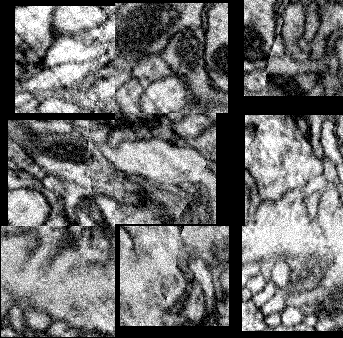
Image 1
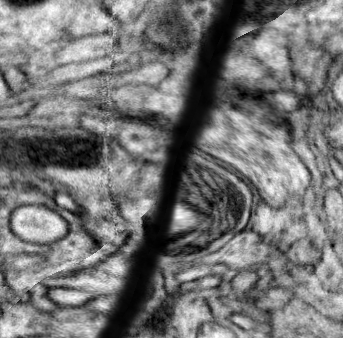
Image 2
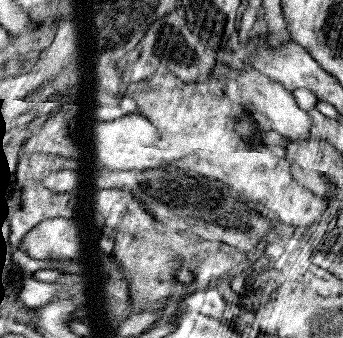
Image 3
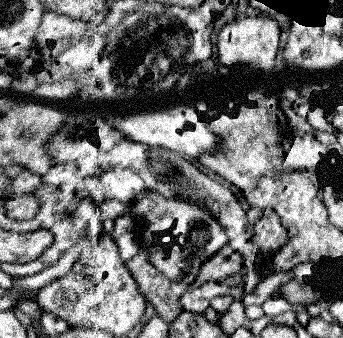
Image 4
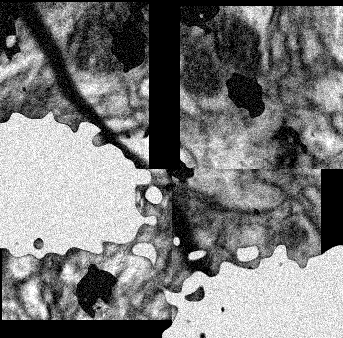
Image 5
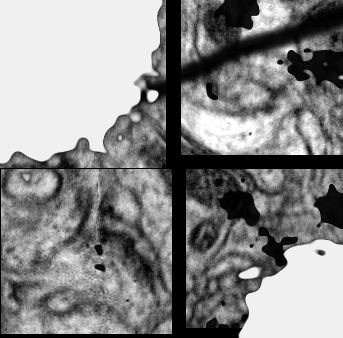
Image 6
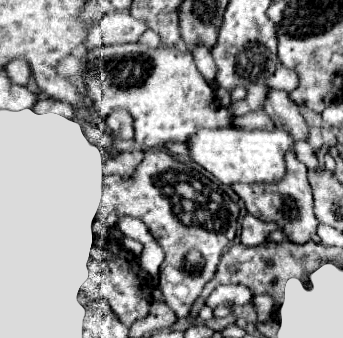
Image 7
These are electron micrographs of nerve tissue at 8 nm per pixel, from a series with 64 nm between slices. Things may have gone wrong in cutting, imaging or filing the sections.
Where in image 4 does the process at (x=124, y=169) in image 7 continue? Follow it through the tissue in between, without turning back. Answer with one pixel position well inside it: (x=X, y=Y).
(x=121, y=184)

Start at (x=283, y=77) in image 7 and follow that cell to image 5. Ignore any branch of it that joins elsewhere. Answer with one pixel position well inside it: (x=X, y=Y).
(x=278, y=47)

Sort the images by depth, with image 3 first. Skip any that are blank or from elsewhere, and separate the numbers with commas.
3, 5, 4, 1, 2, 6, 7

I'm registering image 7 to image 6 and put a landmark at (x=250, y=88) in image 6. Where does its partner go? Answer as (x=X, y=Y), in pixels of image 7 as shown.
(x=251, y=110)

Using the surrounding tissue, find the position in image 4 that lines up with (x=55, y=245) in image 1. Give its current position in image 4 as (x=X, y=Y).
(x=66, y=239)

